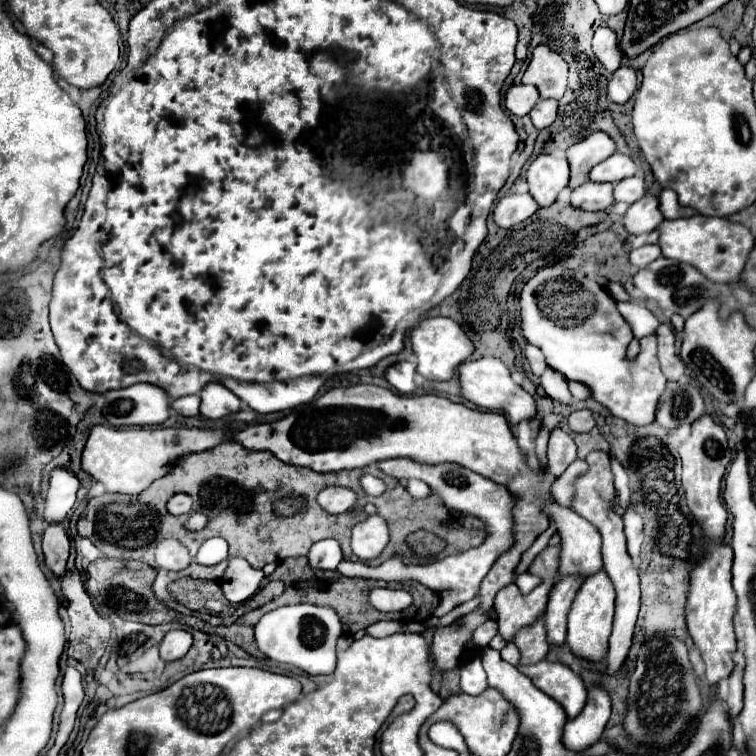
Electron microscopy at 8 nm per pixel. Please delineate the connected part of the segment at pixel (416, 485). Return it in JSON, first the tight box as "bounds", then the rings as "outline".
{"bounds":[406,479,430,499],"outline":[[[410,479],[408,485],[406,485],[406,489],[408,489],[408,493],[410,493],[414,499],[422,499],[422,497],[430,495],[430,487],[424,485],[424,483],[418,481],[418,479]]]}

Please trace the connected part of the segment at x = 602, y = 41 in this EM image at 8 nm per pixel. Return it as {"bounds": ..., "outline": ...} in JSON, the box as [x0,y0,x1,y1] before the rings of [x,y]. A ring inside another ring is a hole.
{"bounds":[592,27,622,73],"outline":[[[600,27],[592,39],[592,49],[598,61],[612,73],[622,65],[622,49],[618,45],[618,37],[610,27]]]}

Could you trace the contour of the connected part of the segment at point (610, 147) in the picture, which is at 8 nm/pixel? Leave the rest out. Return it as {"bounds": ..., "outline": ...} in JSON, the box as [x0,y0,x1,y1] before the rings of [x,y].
{"bounds":[566,131,616,191],"outline":[[[596,131],[592,135],[588,135],[586,139],[582,139],[580,143],[570,145],[566,151],[566,159],[570,165],[568,191],[572,191],[572,189],[580,187],[584,181],[588,181],[588,173],[592,171],[592,167],[598,165],[600,161],[604,161],[606,157],[610,157],[614,151],[616,151],[614,141],[602,131]]]}

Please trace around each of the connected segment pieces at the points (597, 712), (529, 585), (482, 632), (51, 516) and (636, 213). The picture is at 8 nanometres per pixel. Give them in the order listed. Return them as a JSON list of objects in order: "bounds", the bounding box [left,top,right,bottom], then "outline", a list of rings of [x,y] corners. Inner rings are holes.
[{"bounds":[564,687,610,749],"outline":[[[588,687],[588,701],[578,717],[574,717],[564,727],[564,745],[568,749],[586,749],[600,741],[604,725],[610,717],[610,695],[606,687]]]},{"bounds":[516,571,542,593],"outline":[[[528,571],[516,577],[516,585],[518,585],[520,593],[530,593],[534,587],[540,585],[540,581],[542,581],[542,577],[536,577],[536,575],[528,573]]]},{"bounds":[474,619,498,647],"outline":[[[488,619],[486,623],[474,631],[474,641],[480,645],[480,647],[486,647],[490,641],[492,641],[494,635],[498,632],[498,625],[495,625],[493,619]]]},{"bounds":[44,469,78,525],"outline":[[[56,469],[50,475],[50,489],[46,495],[46,509],[44,509],[44,521],[46,525],[62,523],[68,515],[68,509],[72,509],[76,501],[78,491],[78,479],[74,473],[66,469]]]},{"bounds":[624,195,664,235],"outline":[[[644,195],[628,209],[624,217],[626,229],[634,235],[652,233],[660,225],[660,221],[664,221],[664,215],[660,213],[660,201],[654,195]]]}]

